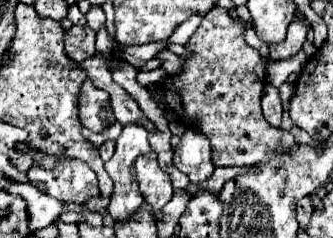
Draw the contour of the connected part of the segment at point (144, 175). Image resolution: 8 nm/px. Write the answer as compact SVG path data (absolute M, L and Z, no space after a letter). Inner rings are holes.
M154 151L138 157L136 163L134 163L134 169L136 169L136 179L138 179L140 191L144 195L144 201L152 205L154 215L160 219L162 207L172 197L170 175L158 165L158 157L156 157Z

